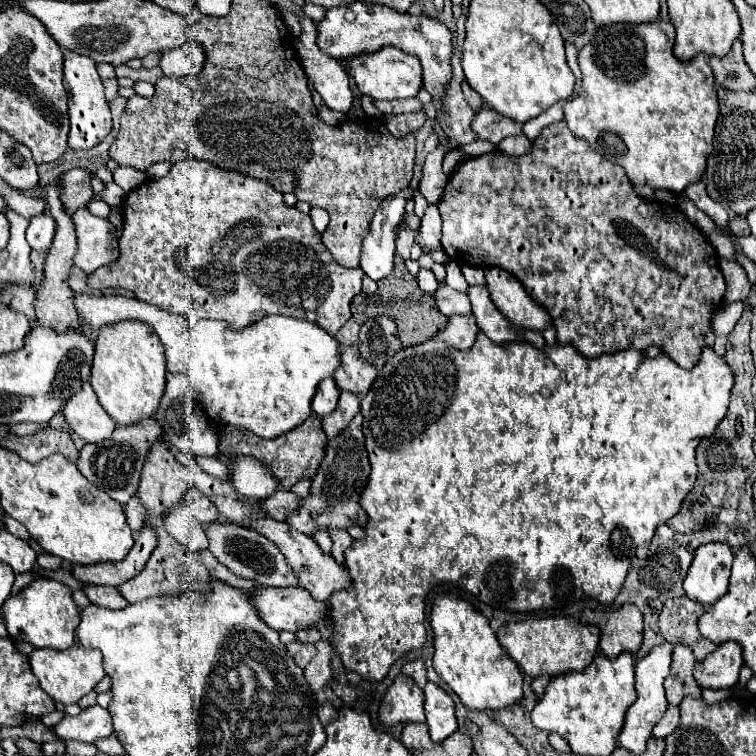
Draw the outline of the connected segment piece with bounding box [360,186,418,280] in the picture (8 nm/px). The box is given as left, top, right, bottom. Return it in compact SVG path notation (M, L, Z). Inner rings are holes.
M416 186L404 188L400 194L384 198L380 202L380 210L376 210L370 222L370 232L364 238L360 254L360 268L372 280L382 280L392 272L398 226L404 218L406 202L416 192L418 192Z

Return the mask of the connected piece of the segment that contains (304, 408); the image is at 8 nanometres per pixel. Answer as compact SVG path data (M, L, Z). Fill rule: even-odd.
M76 294L76 310L82 316L84 324L94 330L122 320L144 320L148 326L154 328L164 346L166 370L182 372L190 378L192 390L204 406L206 416L216 424L248 430L260 438L276 438L300 426L310 416L310 404L316 394L316 386L320 384L320 380L334 376L334 370L340 366L338 340L328 336L316 324L292 316L266 316L260 322L234 332L218 320L200 320L190 326L182 316L172 316L160 308L154 308L152 304L124 296Z

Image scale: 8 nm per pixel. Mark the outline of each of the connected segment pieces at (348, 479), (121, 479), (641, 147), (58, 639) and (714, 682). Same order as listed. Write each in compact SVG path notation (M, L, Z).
M362 416L352 418L348 428L340 432L340 436L332 438L326 446L326 456L322 458L318 470L310 478L310 494L302 500L302 506L294 514L288 516L288 524L298 532L314 538L316 530L346 530L350 526L366 526L368 514L360 506L360 494L370 476L368 452L364 448L364 432L362 432Z
M154 418L140 420L130 426L118 426L114 434L100 442L100 444L86 444L80 450L78 458L78 470L100 490L104 490L108 496L118 500L122 506L136 494L138 482L140 482L140 472L142 464L150 452L150 448L162 438L162 428Z
M660 18L648 24L610 24L608 28L598 28L592 44L578 50L582 86L576 98L564 102L564 120L578 138L622 166L632 184L648 184L652 190L662 188L680 194L688 184L698 182L706 170L706 156L712 152L714 124L718 120L718 98L708 56L700 54L688 62L678 60L672 44L674 26Z
M38 578L2 606L8 634L14 642L30 642L36 648L64 650L74 644L74 630L80 624L80 610L72 600L72 590L52 578Z
M724 642L696 664L694 678L700 688L732 688L738 682L738 672L742 664L742 648L736 642Z

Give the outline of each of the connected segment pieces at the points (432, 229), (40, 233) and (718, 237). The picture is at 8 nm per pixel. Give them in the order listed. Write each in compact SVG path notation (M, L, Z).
M430 204L426 214L420 220L418 230L414 232L414 244L418 244L424 252L438 250L440 248L440 226L442 226L440 212L434 204Z
M42 212L42 214L34 216L34 218L30 218L30 226L26 230L26 240L28 240L30 248L46 252L50 248L50 244L52 244L54 232L56 232L56 224L54 224L52 214Z
M712 232L712 234L708 236L708 240L714 244L714 248L716 248L716 252L718 252L720 256L724 256L724 258L728 258L728 260L734 260L734 244L732 244L732 240L730 240L728 236L722 236L722 234L718 234L718 232Z

